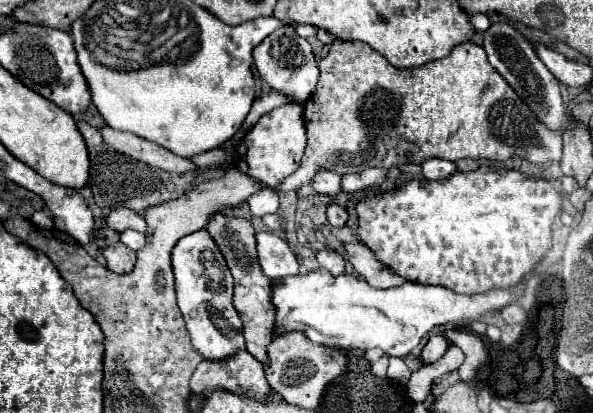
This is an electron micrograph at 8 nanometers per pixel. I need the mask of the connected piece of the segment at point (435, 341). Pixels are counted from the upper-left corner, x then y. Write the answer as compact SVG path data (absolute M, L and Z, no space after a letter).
M431 335L427 345L423 347L423 353L421 357L427 361L427 363L435 363L437 359L443 357L443 353L447 351L447 339L443 335Z

